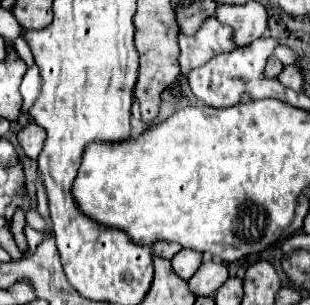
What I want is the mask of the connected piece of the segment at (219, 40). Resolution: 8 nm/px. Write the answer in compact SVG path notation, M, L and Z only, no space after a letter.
M215 16L203 20L201 28L193 36L185 36L179 32L177 40L181 50L179 66L183 80L187 80L189 70L199 68L201 64L209 62L213 56L237 50L237 44L233 44L233 30L227 24L221 24Z

